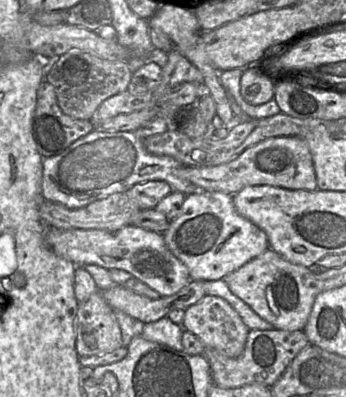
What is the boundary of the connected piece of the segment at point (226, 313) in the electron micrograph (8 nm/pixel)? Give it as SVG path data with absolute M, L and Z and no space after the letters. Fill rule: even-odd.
M205 295L197 303L184 310L183 330L195 335L205 349L216 351L226 357L236 358L244 350L249 328L243 323L239 314L224 299Z

